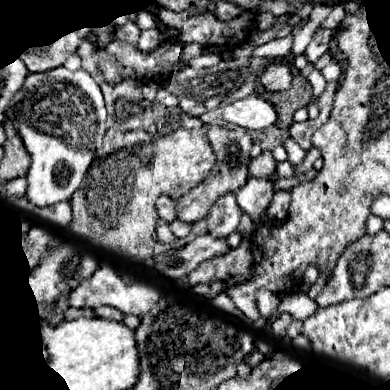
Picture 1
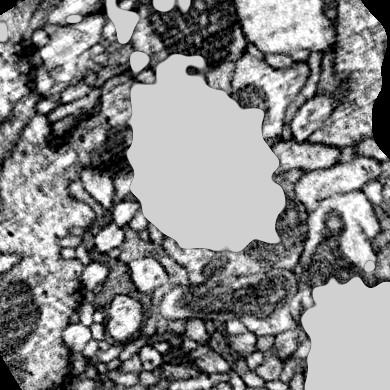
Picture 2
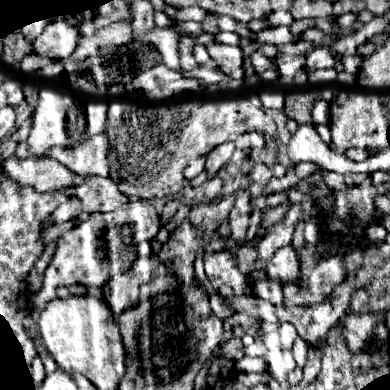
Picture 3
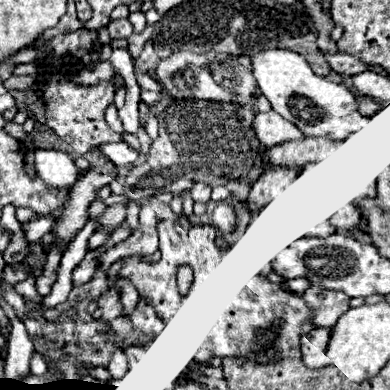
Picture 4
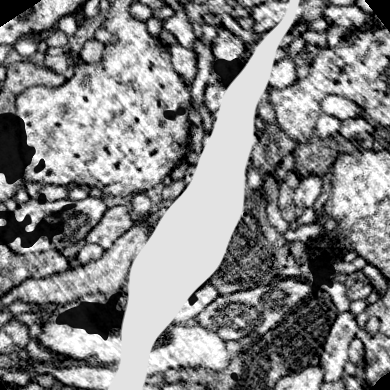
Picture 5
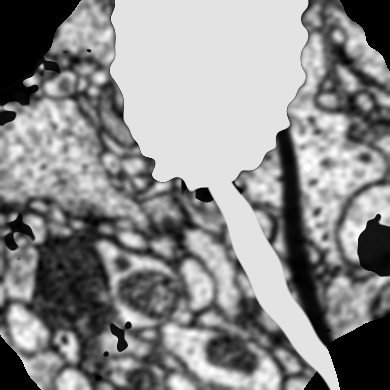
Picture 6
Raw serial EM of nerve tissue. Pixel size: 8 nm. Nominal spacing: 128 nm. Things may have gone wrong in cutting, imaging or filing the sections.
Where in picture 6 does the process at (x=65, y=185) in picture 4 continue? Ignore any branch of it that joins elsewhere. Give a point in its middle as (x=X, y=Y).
(x=101, y=77)

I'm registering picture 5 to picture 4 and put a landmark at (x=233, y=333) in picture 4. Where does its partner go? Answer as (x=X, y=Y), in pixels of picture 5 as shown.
(x=80, y=116)

